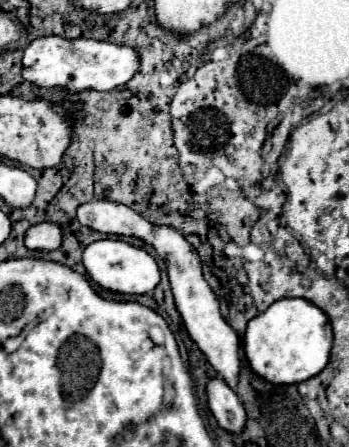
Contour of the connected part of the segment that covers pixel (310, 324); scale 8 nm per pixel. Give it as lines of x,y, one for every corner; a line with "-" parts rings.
283,297
253,317
243,335
245,355
257,375
271,383
301,383
321,373
333,347
333,329
325,311
303,297

